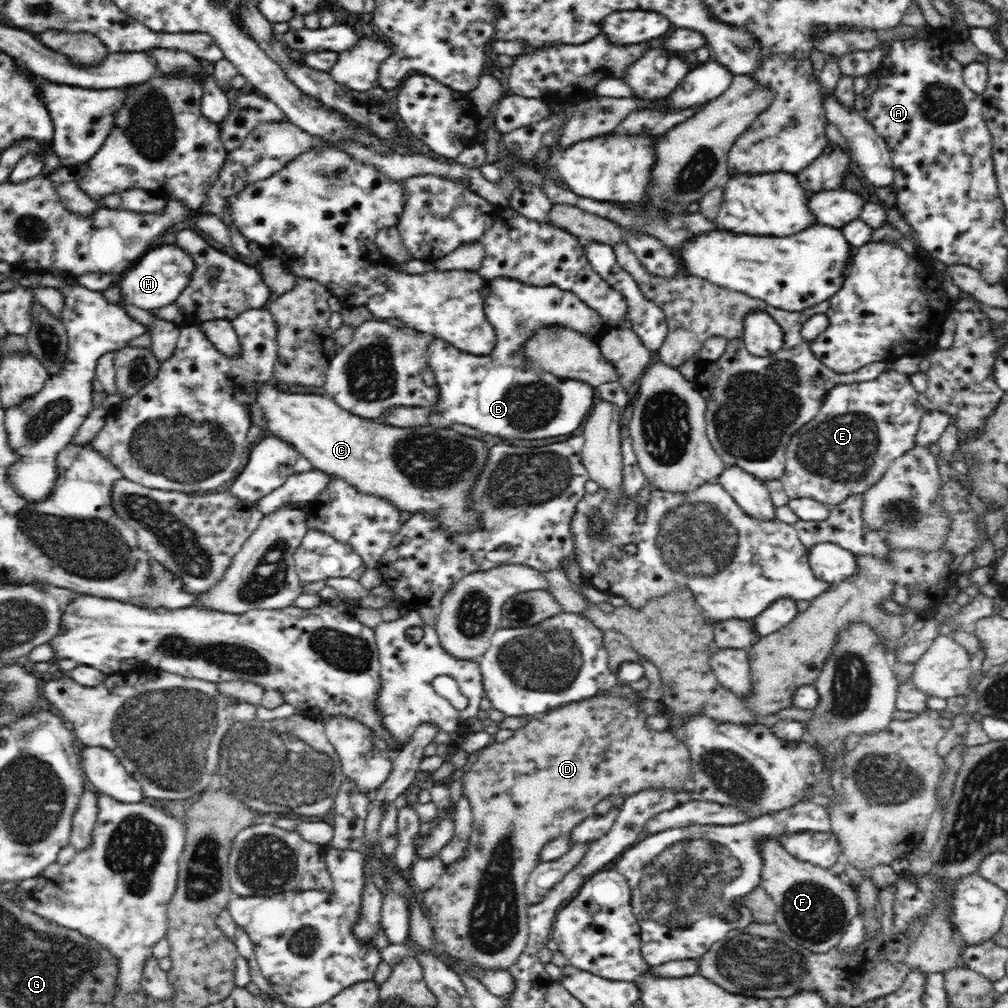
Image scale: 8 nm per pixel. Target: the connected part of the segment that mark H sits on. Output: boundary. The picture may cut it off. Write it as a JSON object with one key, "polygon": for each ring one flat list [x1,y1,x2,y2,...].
{"polygon":[[177,244,150,248,140,257,138,264,130,268,122,278,120,282,122,298,136,309,154,310,168,306,178,298,184,286,190,282,192,270,195,270,192,257]]}

